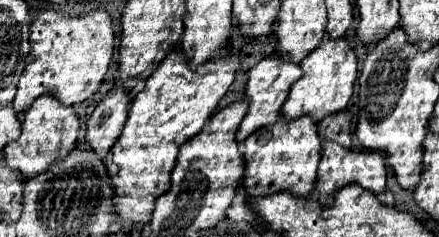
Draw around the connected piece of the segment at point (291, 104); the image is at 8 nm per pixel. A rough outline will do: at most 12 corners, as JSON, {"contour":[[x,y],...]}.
{"contour":[[330,38],[302,62],[282,106],[320,122],[344,110],[358,76],[350,40]]}

